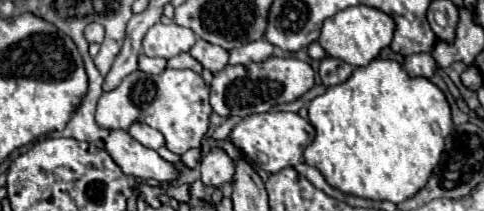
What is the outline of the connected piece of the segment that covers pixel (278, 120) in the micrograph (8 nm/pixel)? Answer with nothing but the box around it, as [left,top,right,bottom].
[229,112,315,172]

